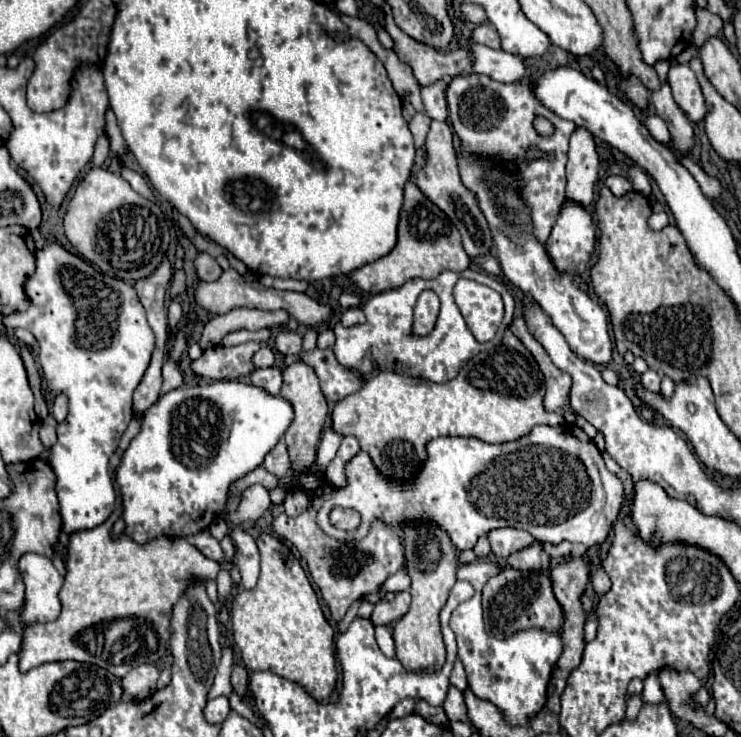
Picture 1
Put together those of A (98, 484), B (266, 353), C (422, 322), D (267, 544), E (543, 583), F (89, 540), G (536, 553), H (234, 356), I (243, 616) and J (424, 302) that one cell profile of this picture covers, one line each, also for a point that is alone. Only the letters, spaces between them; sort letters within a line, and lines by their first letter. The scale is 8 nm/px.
A
B
C J
D I
E
F
G
H

